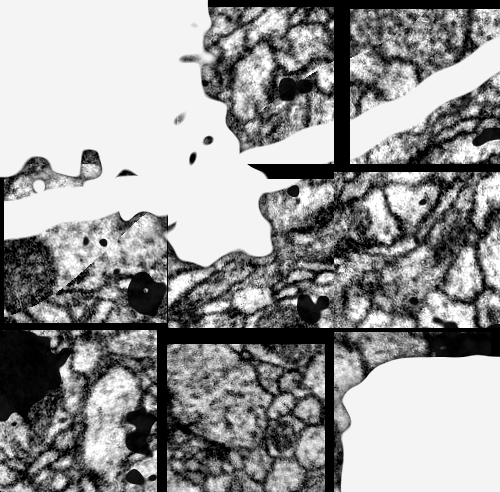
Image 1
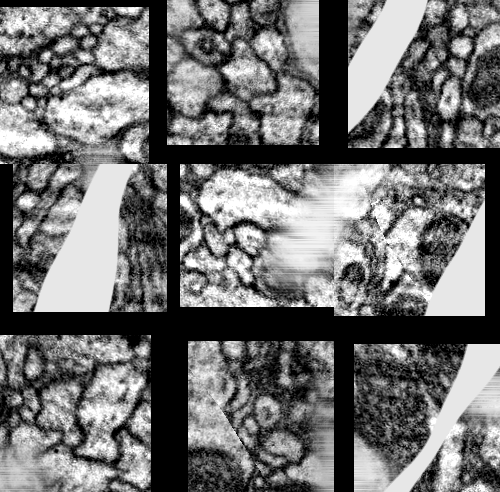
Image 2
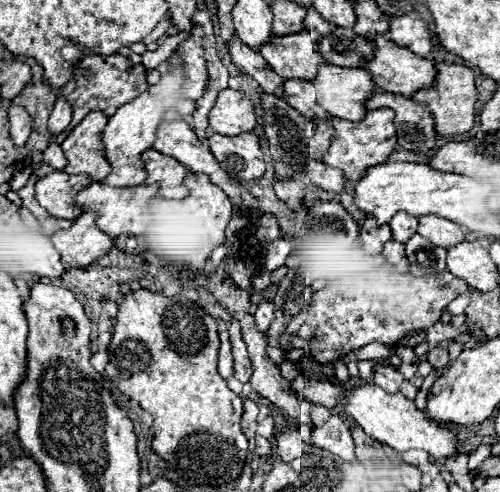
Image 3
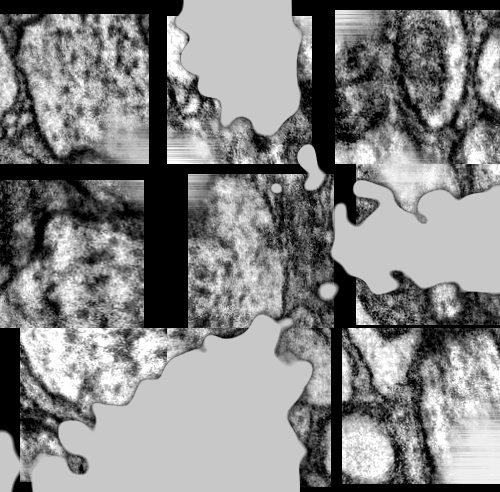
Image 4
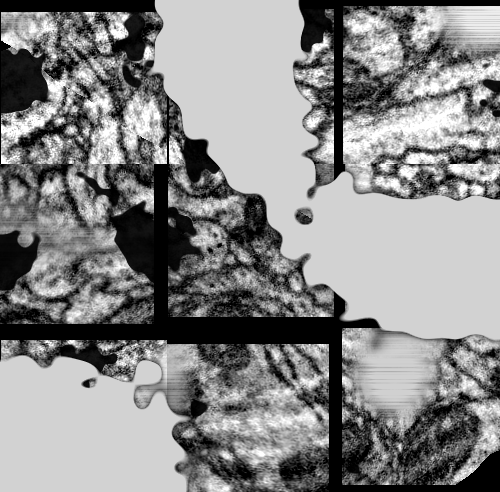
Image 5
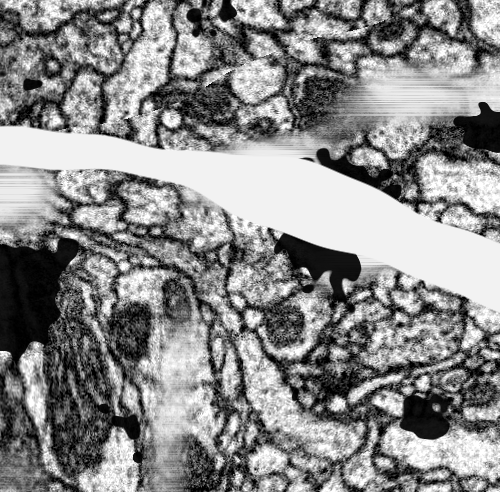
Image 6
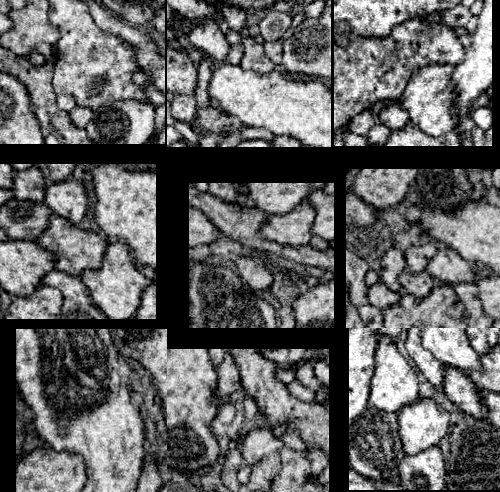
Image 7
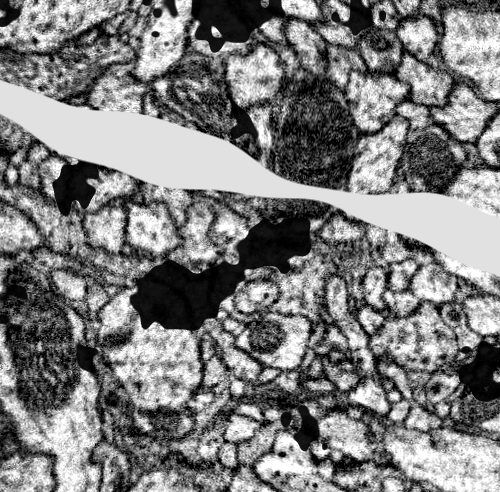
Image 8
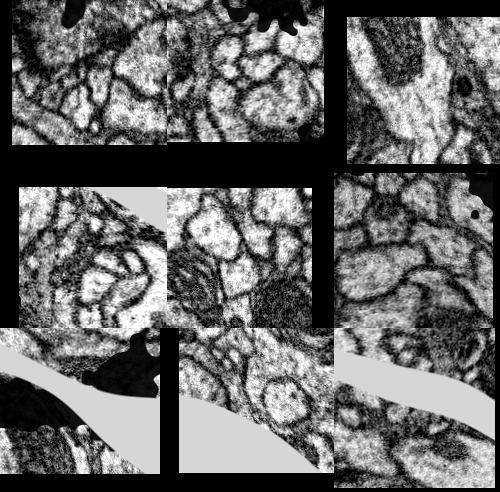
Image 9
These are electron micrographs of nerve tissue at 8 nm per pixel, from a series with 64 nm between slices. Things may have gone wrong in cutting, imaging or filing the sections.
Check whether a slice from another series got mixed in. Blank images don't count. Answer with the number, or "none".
4

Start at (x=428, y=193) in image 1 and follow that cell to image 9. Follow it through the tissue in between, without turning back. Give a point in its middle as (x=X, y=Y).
(x=242, y=276)

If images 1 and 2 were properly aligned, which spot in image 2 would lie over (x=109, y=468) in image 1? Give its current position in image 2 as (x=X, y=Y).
(x=33, y=138)

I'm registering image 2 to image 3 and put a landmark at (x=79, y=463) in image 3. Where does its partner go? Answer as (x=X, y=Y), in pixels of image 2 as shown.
(x=394, y=448)

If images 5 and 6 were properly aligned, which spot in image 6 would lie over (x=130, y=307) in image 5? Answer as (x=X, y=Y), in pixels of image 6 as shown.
(x=123, y=238)

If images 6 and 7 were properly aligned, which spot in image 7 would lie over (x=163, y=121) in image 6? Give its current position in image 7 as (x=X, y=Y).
(x=476, y=121)

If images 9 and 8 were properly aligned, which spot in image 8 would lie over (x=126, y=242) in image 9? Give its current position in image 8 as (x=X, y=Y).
(x=262, y=393)

